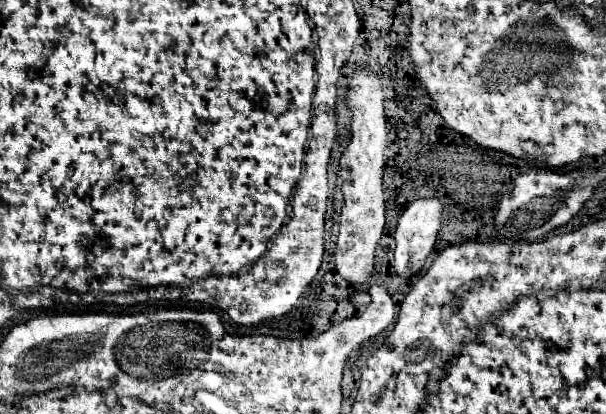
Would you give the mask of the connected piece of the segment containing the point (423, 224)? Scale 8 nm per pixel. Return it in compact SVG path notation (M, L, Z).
M433 197L431 199L417 199L403 211L403 215L399 217L397 229L395 229L397 247L395 247L393 269L397 271L397 275L411 277L423 269L427 255L433 251L437 231L441 225L441 215L443 215L443 203L441 203L441 199L433 199Z

